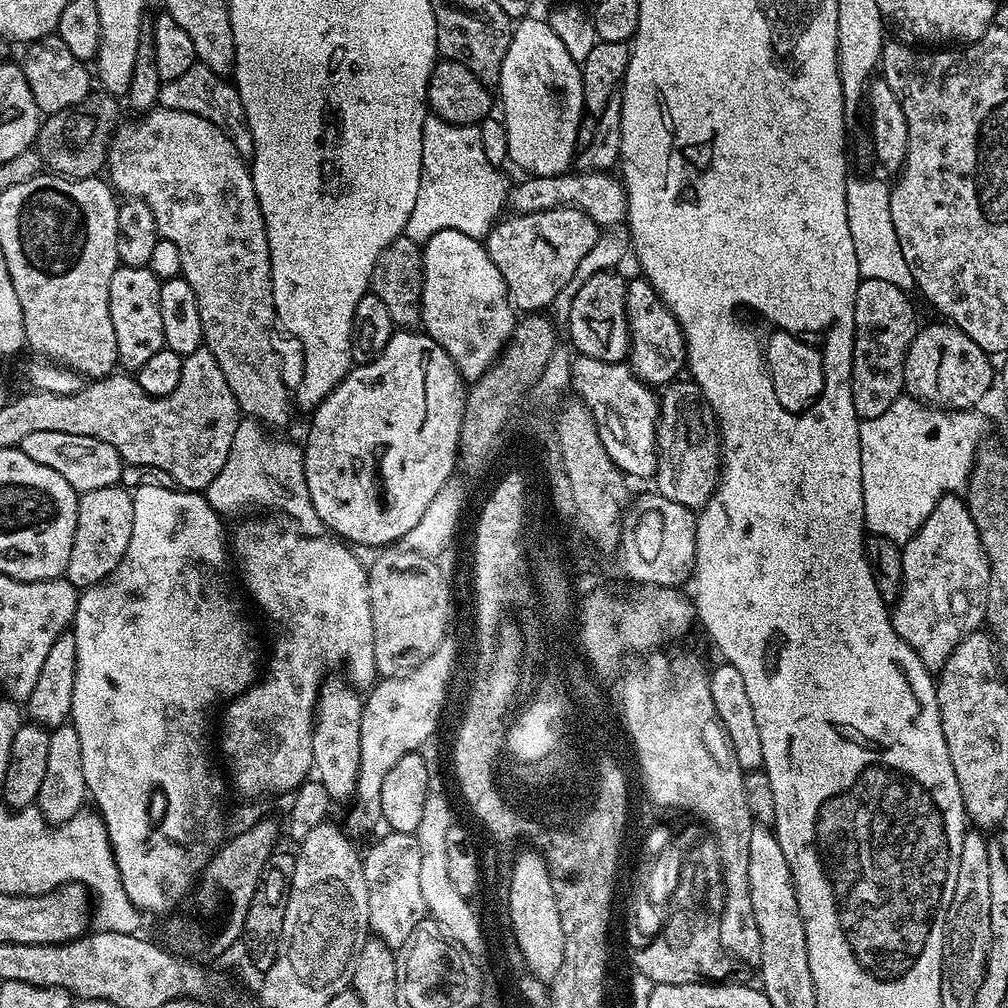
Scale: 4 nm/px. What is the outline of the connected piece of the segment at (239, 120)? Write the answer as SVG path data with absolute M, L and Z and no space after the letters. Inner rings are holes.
M194 63L186 74L179 78L166 80L160 86L159 107L198 114L206 118L206 122L214 122L234 142L241 156L251 157L254 150L254 138L250 134L248 119L242 106L242 98L236 93L235 83L229 82L225 77L219 76L202 63ZM228 83L228 84L227 84Z

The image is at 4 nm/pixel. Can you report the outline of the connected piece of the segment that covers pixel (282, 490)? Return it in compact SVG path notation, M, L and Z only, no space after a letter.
M241 419L238 430L234 430L234 442L226 458L226 466L210 482L206 495L210 506L221 517L228 518L231 512L240 512L251 504L261 504L272 508L273 513L291 518L296 527L306 536L323 536L326 529L314 502L310 502L310 486L306 486L304 469L304 449L299 443L291 444L288 440L279 440L256 420Z

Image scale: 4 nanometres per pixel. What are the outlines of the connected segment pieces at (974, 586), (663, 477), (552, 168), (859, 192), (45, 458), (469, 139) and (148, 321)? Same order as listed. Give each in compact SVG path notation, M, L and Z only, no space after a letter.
M945 494L930 510L930 518L903 545L900 597L890 608L894 630L898 630L929 670L939 670L950 658L954 646L985 623L989 590L990 566L978 538L978 526L974 526L968 505L959 495Z
M688 378L667 385L658 399L660 417L656 423L658 466L654 477L655 491L670 498L670 502L678 502L678 506L699 510L708 503L720 480L722 440L718 435L716 415L704 400L700 385Z
M525 18L513 27L506 58L502 58L502 74L498 100L504 103L502 121L506 130L508 160L516 163L528 176L561 176L573 167L578 151L576 139L581 116L585 115L580 64L570 56L562 41L554 34L549 21Z
M849 177L846 186L846 218L853 239L861 277L865 280L881 279L904 291L911 291L915 284L909 266L902 255L898 236L890 217L889 183L874 178Z
M37 430L35 434L22 438L18 446L22 454L26 454L34 462L50 466L50 470L62 474L62 478L66 478L66 482L70 482L70 486L78 494L120 484L120 475L125 462L118 454L118 450L110 446L110 442L86 438L86 434L61 434L55 430Z
M435 114L428 115L422 126L422 178L418 186L418 198L414 202L414 210L410 210L404 235L421 246L431 236L438 234L438 230L458 230L462 234L470 234L470 238L483 241L488 235L488 229L501 219L505 211L504 204L506 208L510 200L510 183L502 172L486 158L479 127L451 124Z
M117 268L114 278L110 278L110 322L114 322L114 338L118 338L119 367L124 370L135 370L142 367L158 350L164 347L162 334L162 306L158 306L158 294L162 281L146 268Z

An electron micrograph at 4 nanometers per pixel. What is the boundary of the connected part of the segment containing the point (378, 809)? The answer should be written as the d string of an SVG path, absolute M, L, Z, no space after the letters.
M445 642L426 658L413 672L404 676L395 676L389 680L381 679L372 685L370 691L362 700L362 730L360 731L360 745L362 754L358 758L358 782L352 809L348 812L346 831L349 836L359 838L364 836L382 820L382 778L390 774L391 768L406 754L423 749L423 744L436 732L440 724L440 715L444 712L444 699L448 696L448 683L452 680L452 667L456 664L456 648L451 642Z

